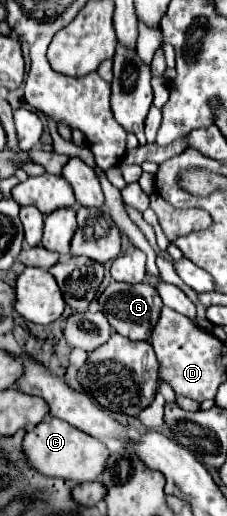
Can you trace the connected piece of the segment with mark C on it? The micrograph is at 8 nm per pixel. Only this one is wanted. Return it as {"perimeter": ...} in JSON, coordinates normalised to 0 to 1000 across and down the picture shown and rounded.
{"perimeter":[[[211,810],[176,818],[159,829],[123,833],[106,845],[106,876],[132,891],[132,899],[203,919],[247,926],[326,930],[344,938],[388,930],[432,930],[441,919],[467,907],[467,891],[485,884],[485,872],[441,853],[388,845],[379,837],[308,826],[300,818],[273,818],[256,810]]]}

